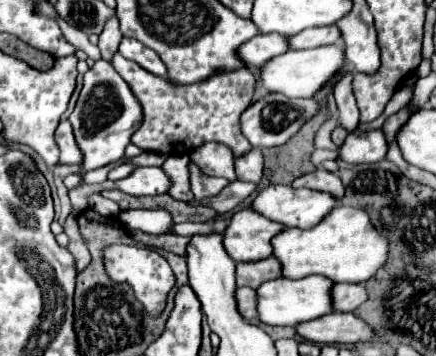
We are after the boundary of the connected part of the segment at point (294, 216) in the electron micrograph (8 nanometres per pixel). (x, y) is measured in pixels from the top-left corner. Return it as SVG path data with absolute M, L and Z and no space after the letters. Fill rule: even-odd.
M271 185L259 191L251 203L253 211L259 215L283 223L285 227L311 229L319 223L337 201L321 191L313 189L293 189L289 185Z

